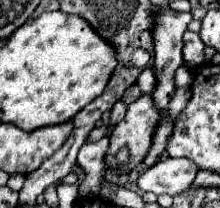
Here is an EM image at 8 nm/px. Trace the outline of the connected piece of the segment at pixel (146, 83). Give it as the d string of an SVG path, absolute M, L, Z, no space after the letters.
M144 67L142 69L142 75L138 77L138 87L146 93L146 89L154 89L156 87L156 77L154 77L154 71L152 71L152 67Z

